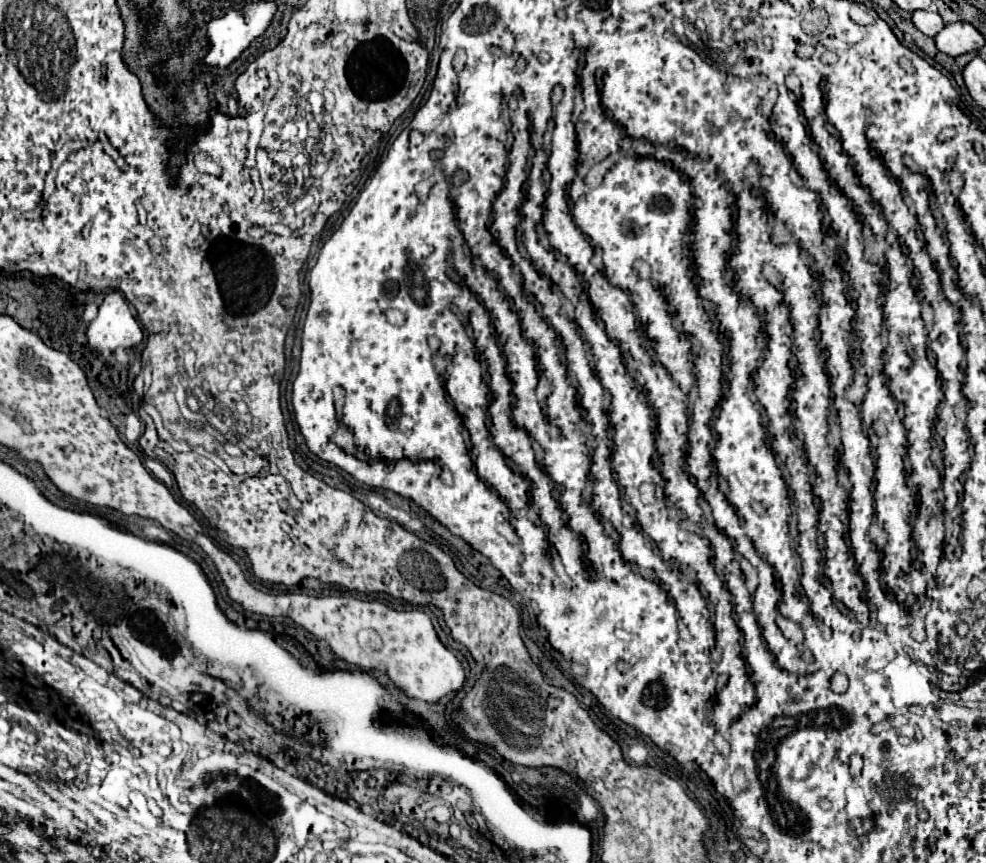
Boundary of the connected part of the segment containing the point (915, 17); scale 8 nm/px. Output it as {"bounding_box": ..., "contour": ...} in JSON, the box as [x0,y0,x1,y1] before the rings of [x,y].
{"bounding_box":[911,11,945,37],"contour":[[[913,11],[911,21],[921,33],[925,33],[929,37],[935,37],[945,27],[941,15],[935,11]]]}

